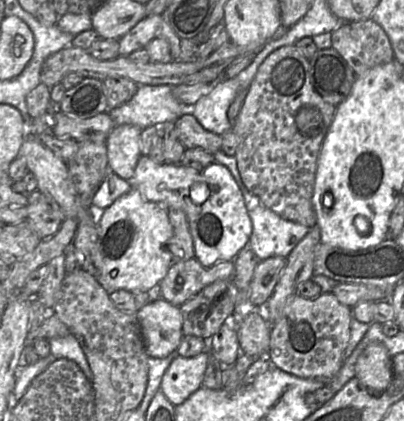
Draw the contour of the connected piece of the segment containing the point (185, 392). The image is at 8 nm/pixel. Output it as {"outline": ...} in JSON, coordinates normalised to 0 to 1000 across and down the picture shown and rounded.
{"outline":[[[515,834],[478,848],[436,846],[408,879],[396,926],[431,962],[448,960],[500,917],[515,860]]]}

